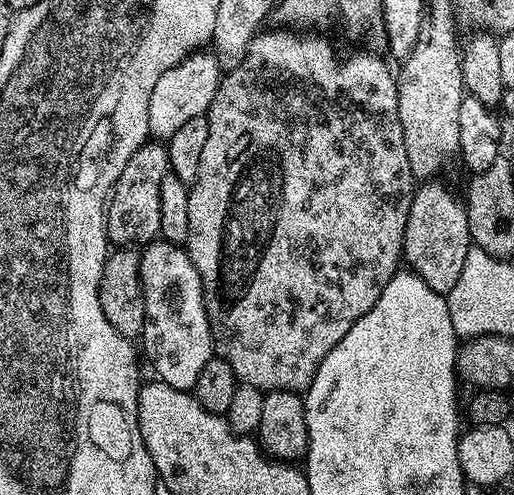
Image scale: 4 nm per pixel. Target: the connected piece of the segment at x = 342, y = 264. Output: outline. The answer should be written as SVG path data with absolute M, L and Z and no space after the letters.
M281 26L274 29L274 32L258 32L243 63L224 73L207 113L207 142L199 158L199 174L189 189L187 206L187 215L191 218L187 251L203 282L203 302L213 335L214 353L229 363L241 384L258 388L263 394L275 390L301 392L308 389L323 358L327 358L327 354L343 342L343 334L347 334L347 330L351 330L351 326L355 326L355 322L359 322L359 318L363 318L363 314L379 302L383 286L391 282L403 260L407 214L415 191L413 171L407 162L407 146L403 146L394 69L389 69L377 57L380 55L372 51L340 56L333 49L332 42L321 37L324 35L310 34L305 30L286 30Z

